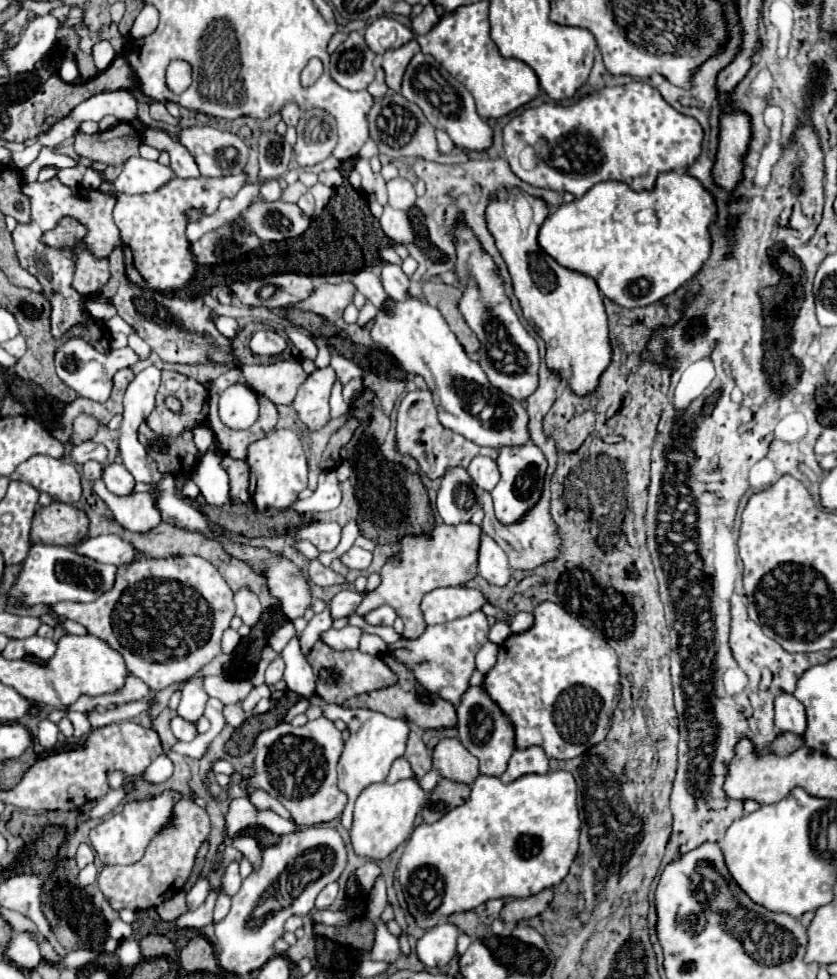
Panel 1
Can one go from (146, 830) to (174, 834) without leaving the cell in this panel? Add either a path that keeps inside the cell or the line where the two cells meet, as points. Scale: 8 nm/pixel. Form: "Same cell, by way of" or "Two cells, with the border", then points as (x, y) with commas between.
Two cells, with the border (102, 865), (127, 866), (141, 860), (152, 838), (155, 838), (162, 830), (165, 830), (169, 823), (172, 823), (174, 808), (183, 799)

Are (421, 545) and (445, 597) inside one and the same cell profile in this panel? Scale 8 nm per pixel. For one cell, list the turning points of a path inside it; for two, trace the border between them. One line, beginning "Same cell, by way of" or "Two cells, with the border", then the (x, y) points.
Two cells, with the border (427, 626), (420, 608), (422, 598), (426, 594), (428, 594), (428, 592), (431, 592), (436, 588), (466, 585)

